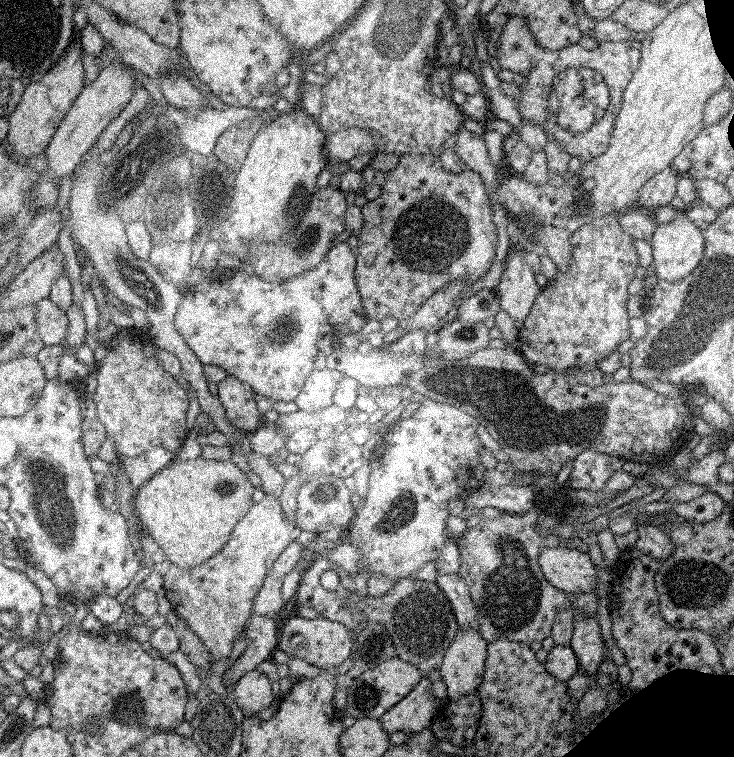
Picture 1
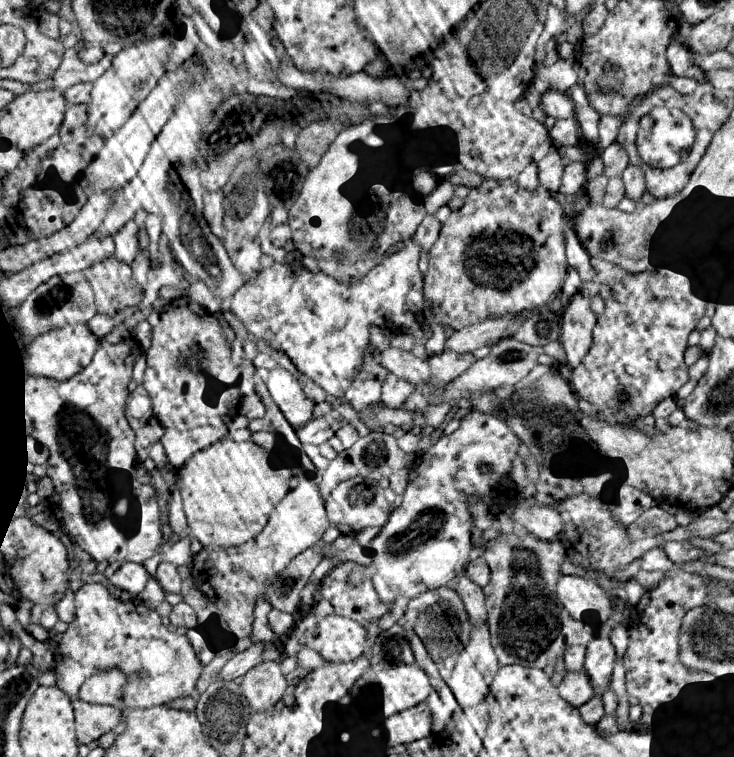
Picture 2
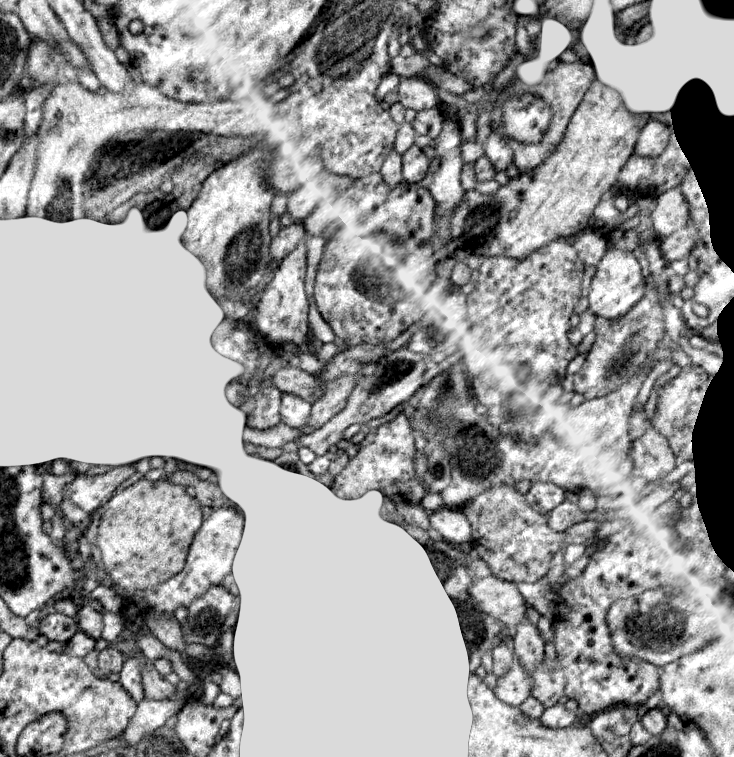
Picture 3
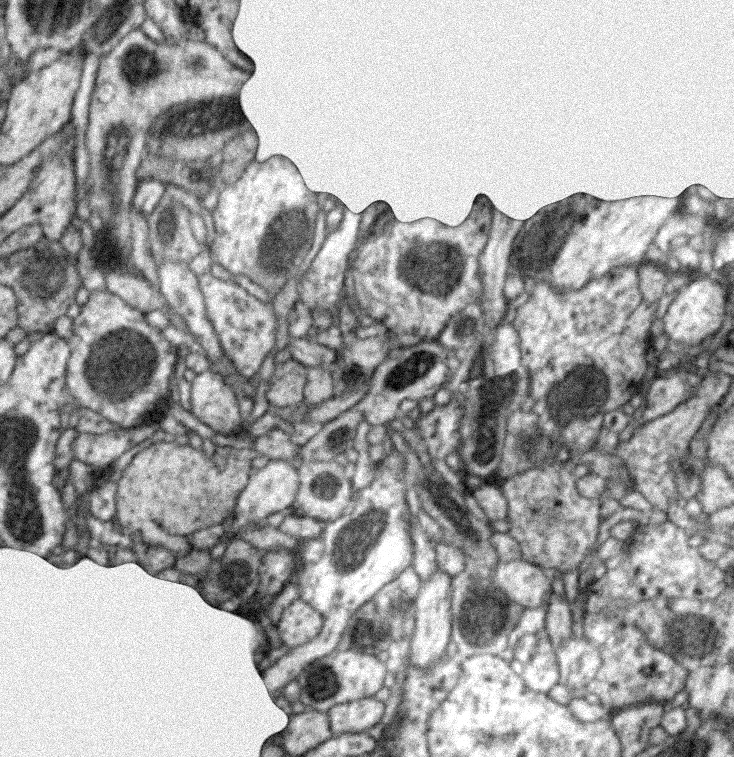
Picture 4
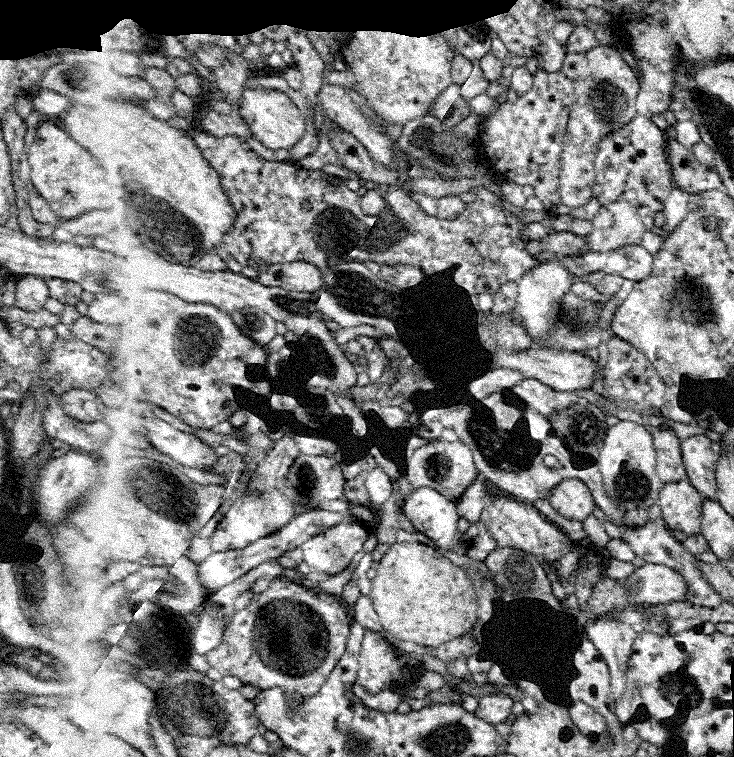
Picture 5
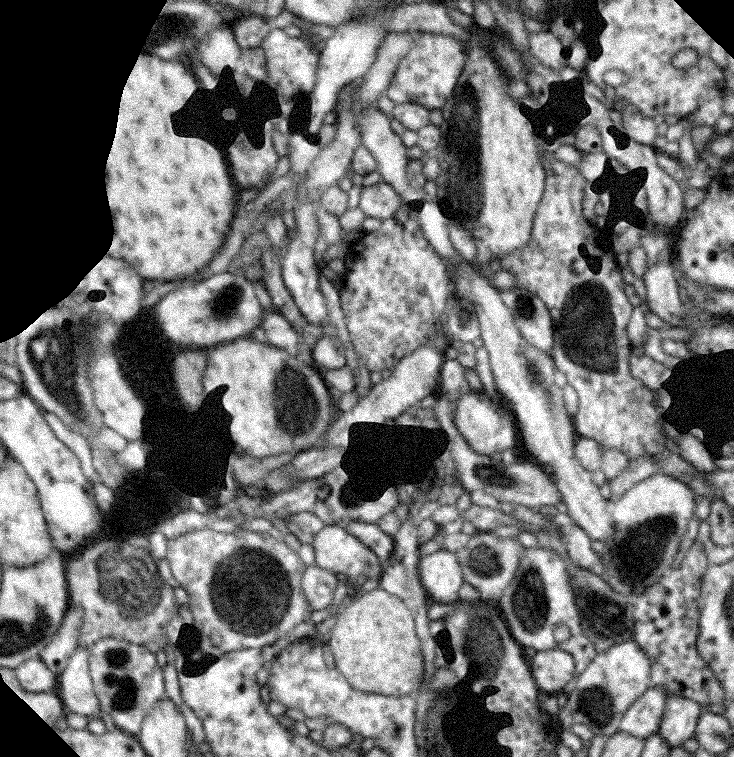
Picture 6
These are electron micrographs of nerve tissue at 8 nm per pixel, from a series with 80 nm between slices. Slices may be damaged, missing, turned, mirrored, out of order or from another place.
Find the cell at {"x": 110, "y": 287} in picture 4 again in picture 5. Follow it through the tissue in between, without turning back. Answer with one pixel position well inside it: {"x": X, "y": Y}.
{"x": 216, "y": 613}

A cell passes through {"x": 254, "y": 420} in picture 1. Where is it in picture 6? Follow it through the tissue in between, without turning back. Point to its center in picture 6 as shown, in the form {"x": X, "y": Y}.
{"x": 338, "y": 551}

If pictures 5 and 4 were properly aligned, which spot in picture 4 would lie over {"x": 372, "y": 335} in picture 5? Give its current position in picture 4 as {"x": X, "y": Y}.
{"x": 453, "y": 417}

